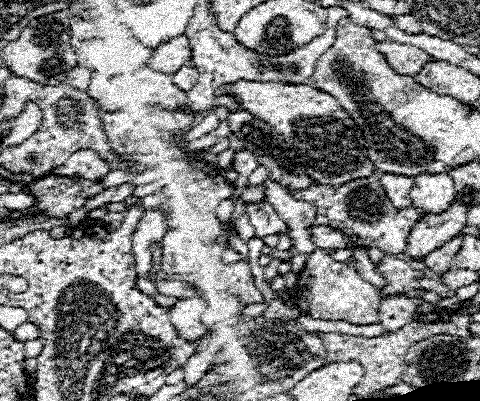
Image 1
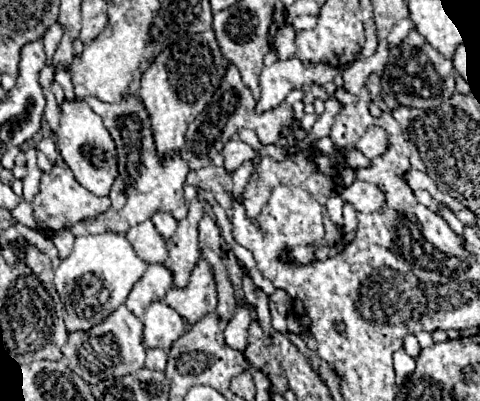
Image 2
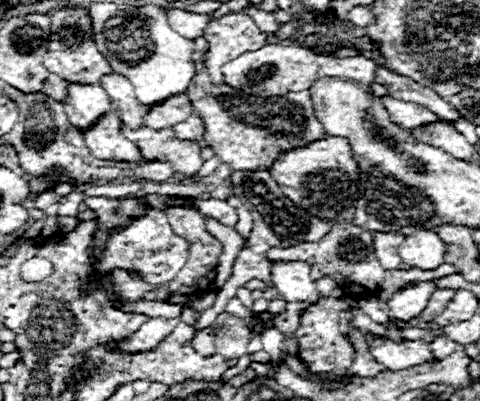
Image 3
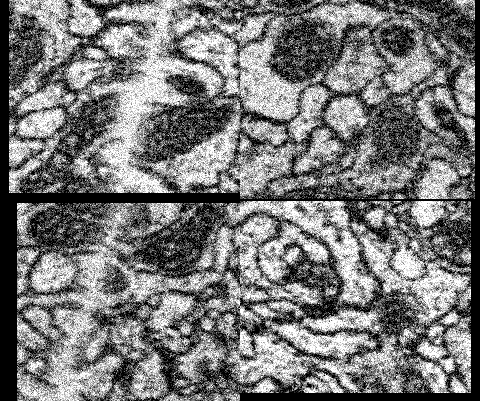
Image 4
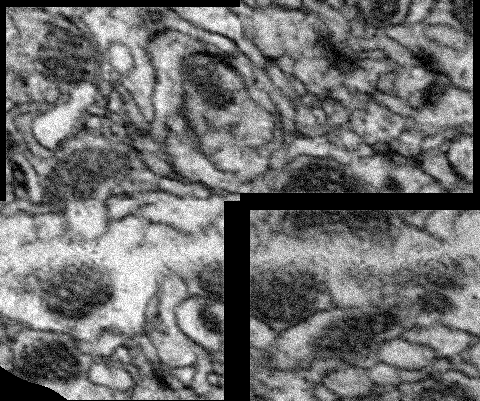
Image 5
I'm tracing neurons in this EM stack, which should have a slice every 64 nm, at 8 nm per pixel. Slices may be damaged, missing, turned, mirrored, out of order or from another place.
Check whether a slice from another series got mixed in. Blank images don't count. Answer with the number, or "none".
none

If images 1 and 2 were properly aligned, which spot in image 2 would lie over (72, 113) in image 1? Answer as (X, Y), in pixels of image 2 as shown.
(190, 360)

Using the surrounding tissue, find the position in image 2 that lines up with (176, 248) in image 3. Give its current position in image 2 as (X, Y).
(282, 196)

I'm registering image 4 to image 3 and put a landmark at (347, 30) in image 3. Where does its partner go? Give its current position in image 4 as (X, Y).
(103, 33)

